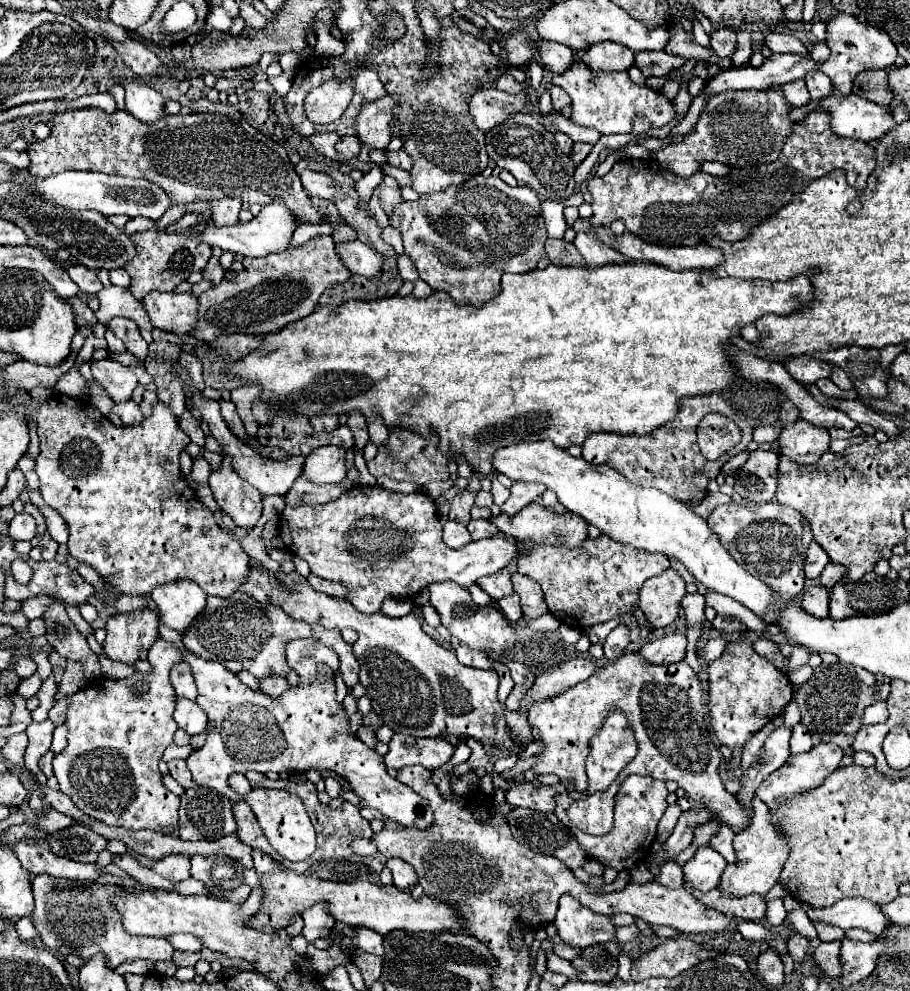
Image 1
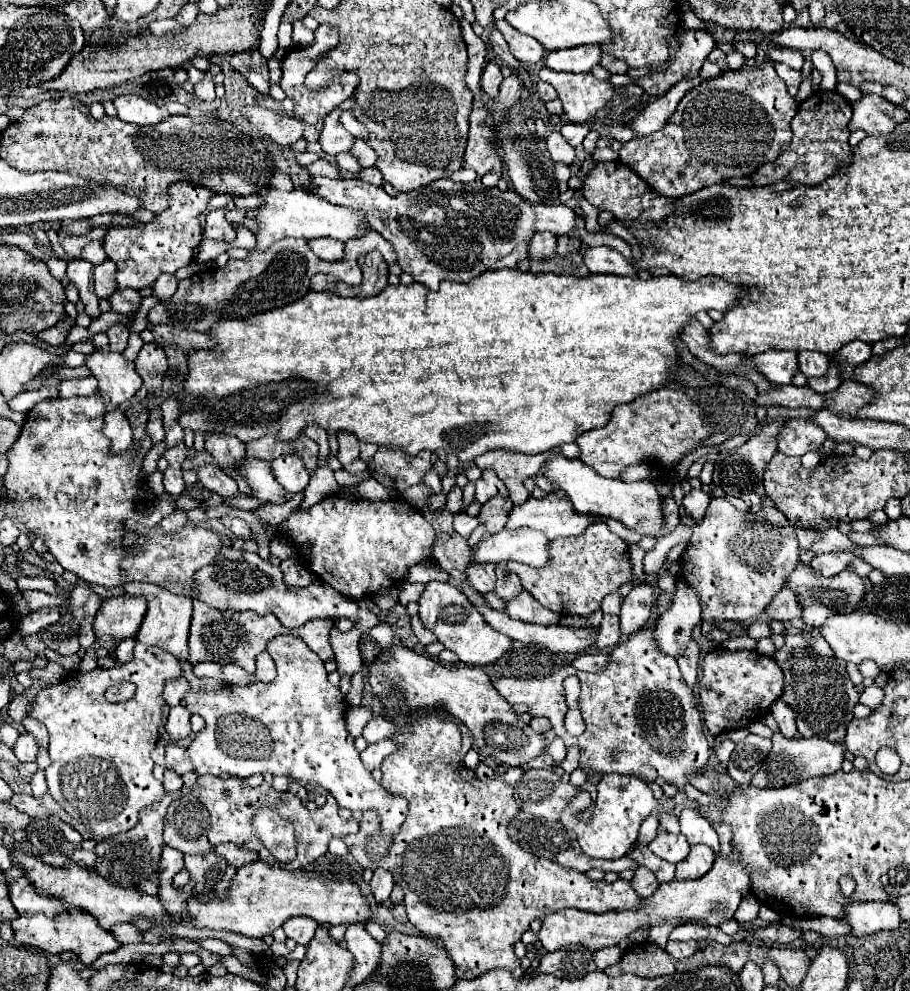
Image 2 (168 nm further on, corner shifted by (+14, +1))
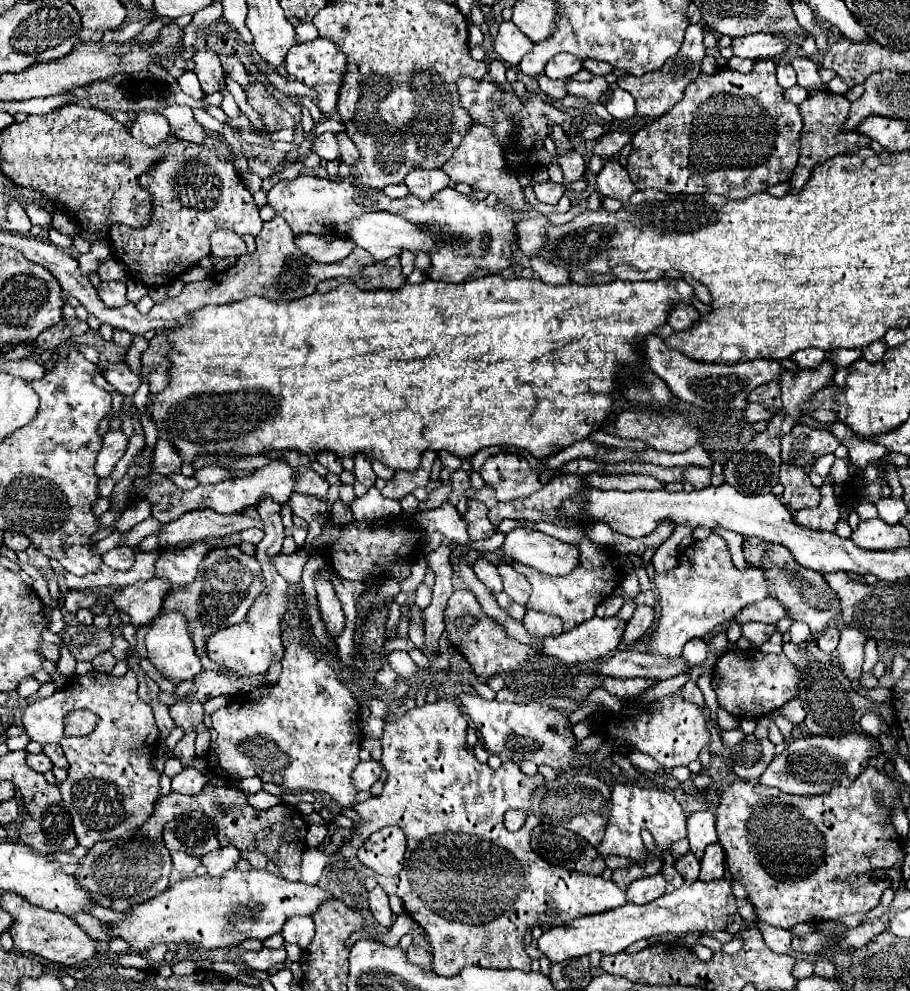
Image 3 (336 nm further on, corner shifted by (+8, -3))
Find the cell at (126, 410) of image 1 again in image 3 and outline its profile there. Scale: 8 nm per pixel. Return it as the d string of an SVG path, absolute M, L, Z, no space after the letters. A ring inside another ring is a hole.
M118 429L118 431L108 431L104 435L102 441L102 449L96 457L96 465L94 471L98 477L108 477L112 473L112 467L116 465L116 461L124 455L128 447L128 437Z

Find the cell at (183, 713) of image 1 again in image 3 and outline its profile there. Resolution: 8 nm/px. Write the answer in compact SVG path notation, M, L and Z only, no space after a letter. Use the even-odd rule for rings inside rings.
M186 733L184 739L172 749L174 757L180 759L180 763L182 763L184 767L192 767L194 761L198 759L198 755L196 755L196 751L194 751L194 737L196 737L196 733Z

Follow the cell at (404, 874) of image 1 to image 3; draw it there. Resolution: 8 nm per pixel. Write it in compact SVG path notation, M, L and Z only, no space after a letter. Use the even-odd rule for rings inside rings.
M378 885L374 891L370 891L368 895L368 903L370 903L370 911L374 915L374 919L384 925L384 927L390 927L392 921L394 921L394 913L390 911L390 905L388 905L388 895L384 893L384 889Z

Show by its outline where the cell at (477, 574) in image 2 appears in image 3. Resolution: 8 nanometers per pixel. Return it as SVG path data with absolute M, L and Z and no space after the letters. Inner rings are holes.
M480 557L476 563L474 563L474 573L476 577L492 591L492 593L498 593L502 591L502 579L496 571L496 565L492 565L488 559Z

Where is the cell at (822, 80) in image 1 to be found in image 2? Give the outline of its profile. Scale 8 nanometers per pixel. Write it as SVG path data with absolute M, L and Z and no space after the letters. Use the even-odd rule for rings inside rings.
M772 61L764 63L760 69L746 69L736 73L726 71L722 77L690 89L662 131L624 143L624 147L620 149L620 161L640 173L640 177L648 181L654 191L666 197L684 197L706 185L724 181L726 177L748 177L760 165L774 161L792 139L790 121L798 111L798 101L788 95L782 81L786 85L800 87L802 71L794 71L784 63Z

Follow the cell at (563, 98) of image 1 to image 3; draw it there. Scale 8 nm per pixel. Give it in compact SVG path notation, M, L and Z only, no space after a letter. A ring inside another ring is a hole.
M540 75L538 77L538 85L540 89L550 97L550 99L564 99L566 93L564 93L564 81L558 79L558 81L552 81L548 79L546 75Z

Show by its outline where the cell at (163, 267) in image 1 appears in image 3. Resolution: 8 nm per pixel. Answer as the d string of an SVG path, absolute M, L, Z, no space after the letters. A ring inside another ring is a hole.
M174 141L168 147L168 153L164 153L164 161L156 161L156 165L152 165L152 169L142 173L138 181L144 189L152 191L152 221L140 229L132 229L130 225L112 225L110 237L112 237L114 257L128 267L130 275L136 281L148 287L166 285L168 281L184 273L188 267L194 267L200 257L208 257L210 255L208 239L216 229L230 229L238 235L252 233L254 237L262 229L262 219L258 215L258 207L252 199L252 193L244 187L232 161L222 159L216 151L208 149L206 145L190 141Z

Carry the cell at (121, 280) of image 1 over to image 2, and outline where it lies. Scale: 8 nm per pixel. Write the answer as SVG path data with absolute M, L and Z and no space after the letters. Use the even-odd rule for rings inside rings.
M104 261L96 265L94 271L94 283L96 283L96 295L102 299L108 299L112 291L116 291L116 265L114 261Z

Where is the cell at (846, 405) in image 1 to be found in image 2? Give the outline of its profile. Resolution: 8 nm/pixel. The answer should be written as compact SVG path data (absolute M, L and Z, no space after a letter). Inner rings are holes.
M784 385L778 391L770 391L764 395L756 397L756 405L784 405L784 407L808 407L814 411L820 411L826 407L826 397L812 391L808 385L804 387L794 387L794 385Z

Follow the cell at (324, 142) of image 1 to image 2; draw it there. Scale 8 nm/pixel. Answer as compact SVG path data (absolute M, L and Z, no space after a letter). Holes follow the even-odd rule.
M246 105L242 109L242 115L248 117L262 133L266 133L272 141L280 145L292 145L300 139L304 139L304 123L294 119L292 115L286 113L276 113L264 107L256 105Z

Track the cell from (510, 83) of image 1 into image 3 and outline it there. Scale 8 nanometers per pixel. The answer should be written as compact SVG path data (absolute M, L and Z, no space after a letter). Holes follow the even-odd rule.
M490 61L488 63L488 77L494 81L494 83L498 83L498 85L506 85L506 65L504 63L500 63L500 61Z

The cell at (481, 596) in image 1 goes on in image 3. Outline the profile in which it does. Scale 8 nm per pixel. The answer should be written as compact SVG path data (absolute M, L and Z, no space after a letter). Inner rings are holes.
M500 591L498 595L494 593L494 597L496 597L496 601L498 601L498 605L510 615L510 617L516 617L518 621L522 621L524 619L524 613L526 613L526 607L522 607L522 605L518 605L516 601L512 601L504 591Z

